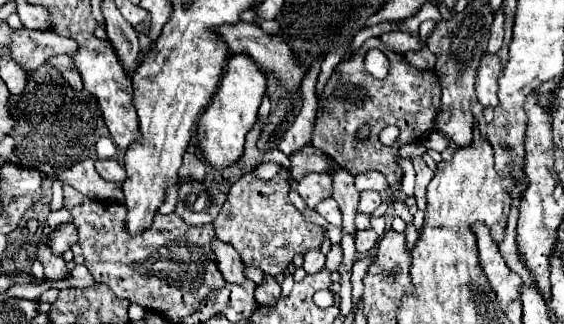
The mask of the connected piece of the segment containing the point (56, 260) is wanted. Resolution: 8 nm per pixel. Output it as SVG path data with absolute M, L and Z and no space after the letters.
M48 233L40 243L38 243L38 253L36 253L36 257L42 261L42 265L44 265L44 275L48 277L48 279L66 279L68 275L70 275L70 271L66 269L66 263L64 263L64 259L60 257L60 255L54 255L52 253L52 249L50 249L50 235L52 233Z

